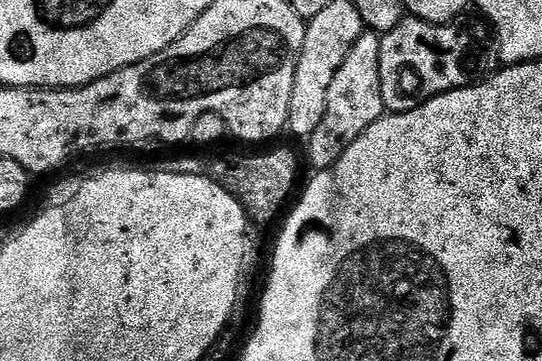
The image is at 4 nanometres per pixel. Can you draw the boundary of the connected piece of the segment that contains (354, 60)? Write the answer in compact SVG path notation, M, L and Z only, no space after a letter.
M365 30L354 41L354 49L346 53L346 61L342 61L342 69L334 73L334 81L330 81L330 94L326 96L328 102L328 112L326 117L322 117L322 125L314 129L314 133L306 141L308 147L308 163L312 166L313 172L325 171L327 167L333 167L386 113L384 102L382 101L382 81L380 80L380 40L381 36L375 31Z

